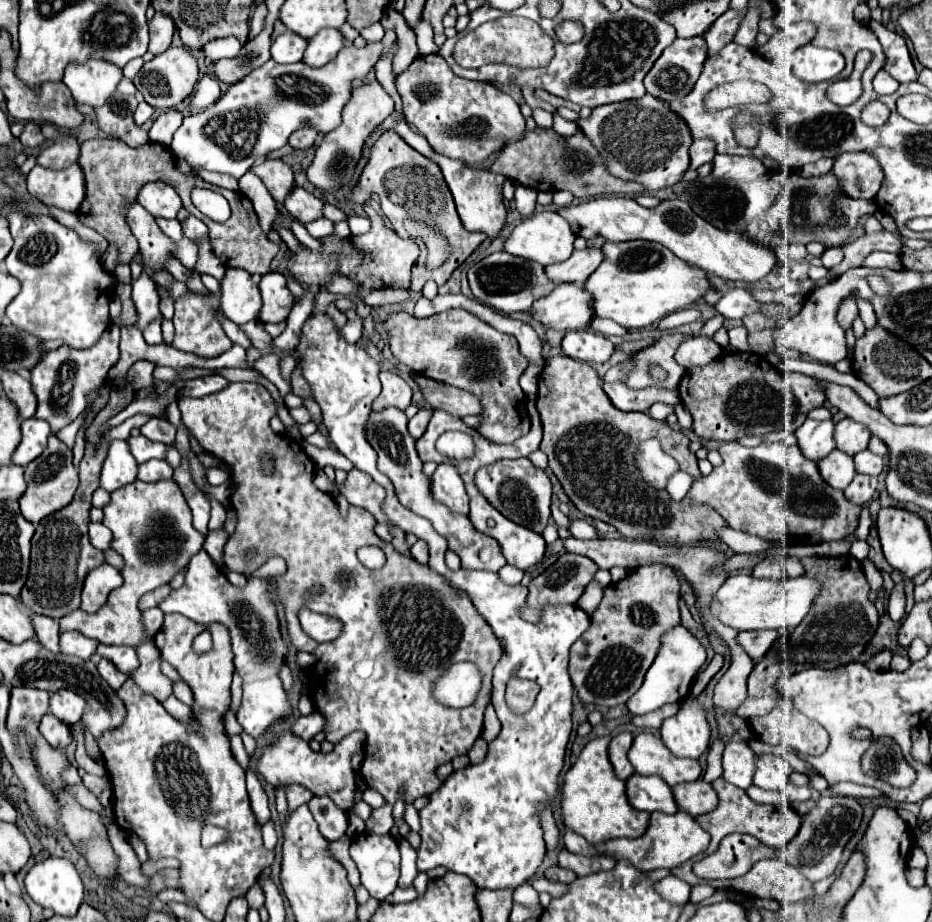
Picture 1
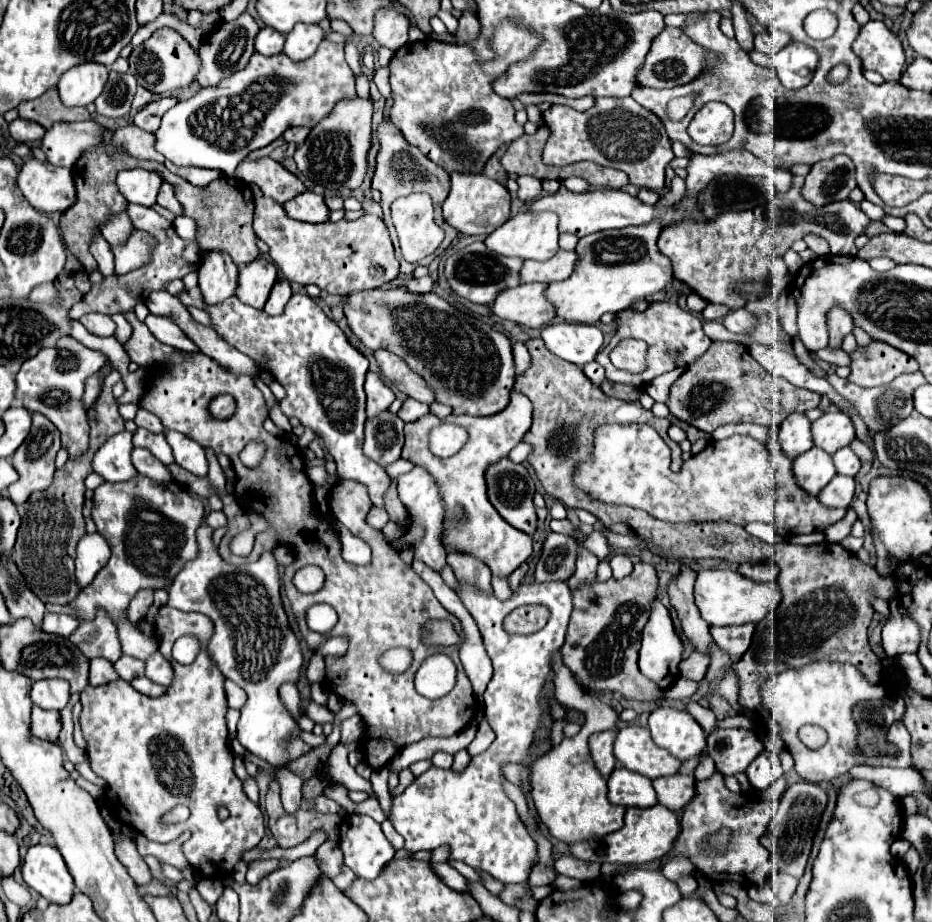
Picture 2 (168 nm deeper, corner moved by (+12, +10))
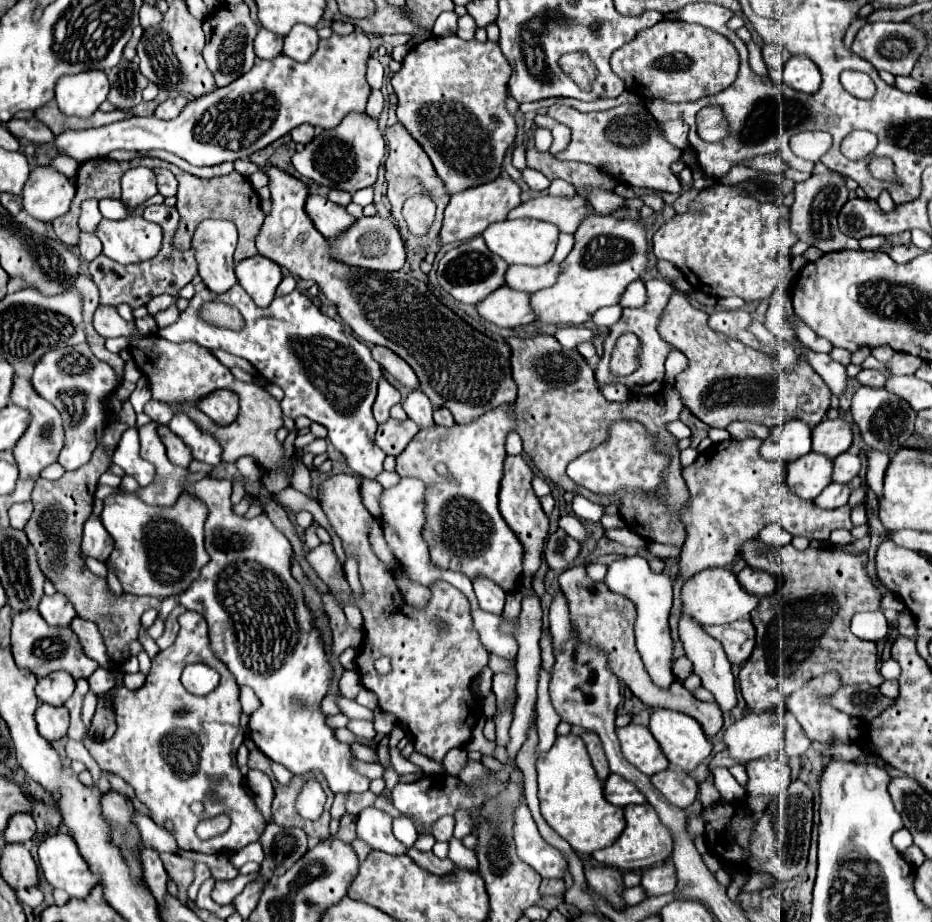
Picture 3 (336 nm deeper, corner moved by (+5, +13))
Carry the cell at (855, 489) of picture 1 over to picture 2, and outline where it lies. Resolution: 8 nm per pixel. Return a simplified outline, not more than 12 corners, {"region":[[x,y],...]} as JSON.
{"region":[[836,475],[818,493],[826,507],[852,503],[854,479]]}

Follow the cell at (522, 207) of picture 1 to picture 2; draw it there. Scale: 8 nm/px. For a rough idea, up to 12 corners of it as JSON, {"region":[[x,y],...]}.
{"region":[[518,177],[518,199],[534,201],[542,193],[536,177]]}

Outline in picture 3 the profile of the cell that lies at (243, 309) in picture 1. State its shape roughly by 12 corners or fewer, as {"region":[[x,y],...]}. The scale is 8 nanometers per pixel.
{"region":[[203,220],[193,234],[199,276],[211,292],[237,284],[237,228]]}

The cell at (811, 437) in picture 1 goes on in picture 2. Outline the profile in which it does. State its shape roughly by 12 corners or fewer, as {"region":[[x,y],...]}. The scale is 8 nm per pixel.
{"region":[[808,417],[780,425],[780,447],[796,459],[814,445]]}

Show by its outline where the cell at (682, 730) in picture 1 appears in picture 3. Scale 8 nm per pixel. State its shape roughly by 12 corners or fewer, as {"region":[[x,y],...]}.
{"region":[[659,708],[649,730],[677,770],[713,746],[687,714]]}

